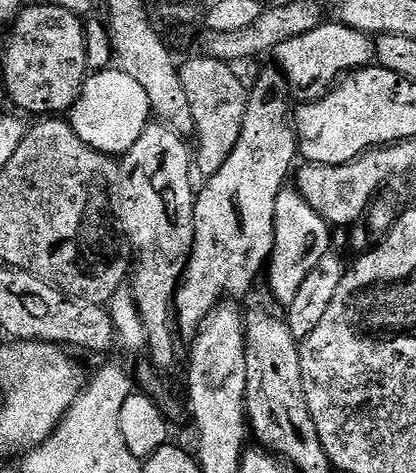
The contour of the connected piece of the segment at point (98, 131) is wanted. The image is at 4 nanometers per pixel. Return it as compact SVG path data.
M117 68L101 69L89 75L82 86L82 95L68 114L74 133L96 152L113 158L125 157L151 121L147 95L128 74Z

